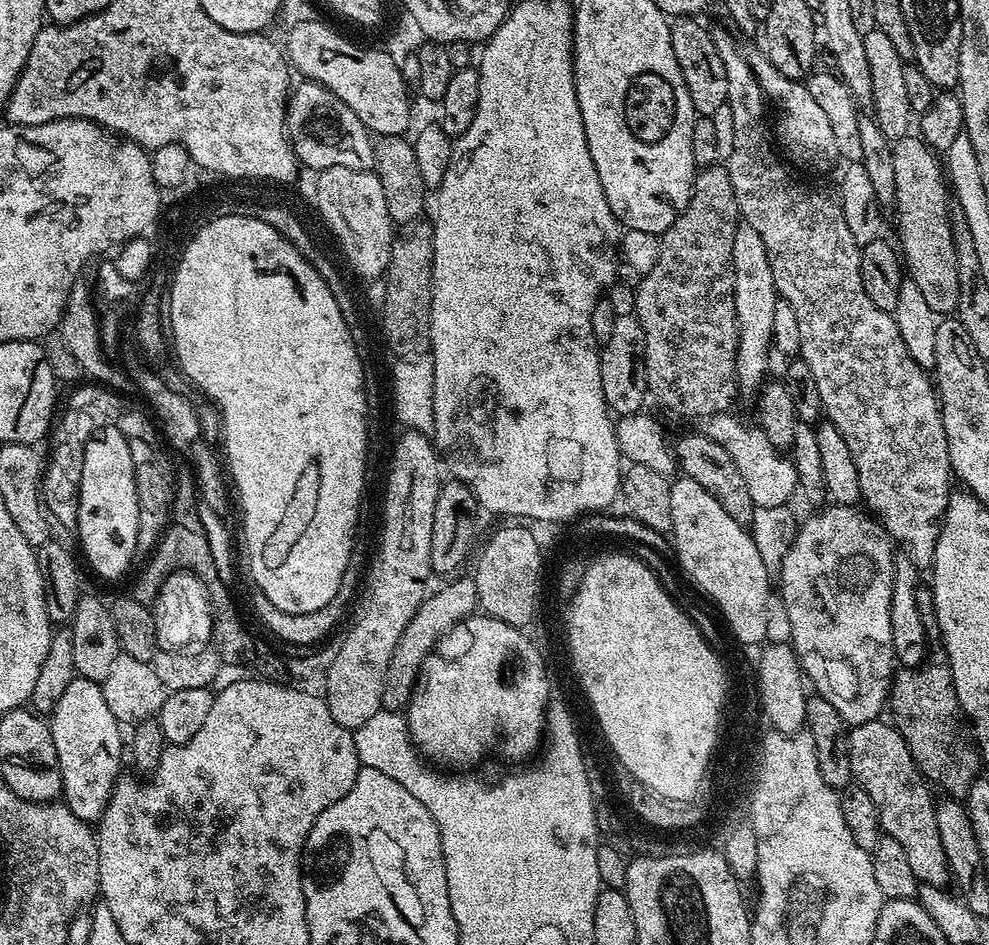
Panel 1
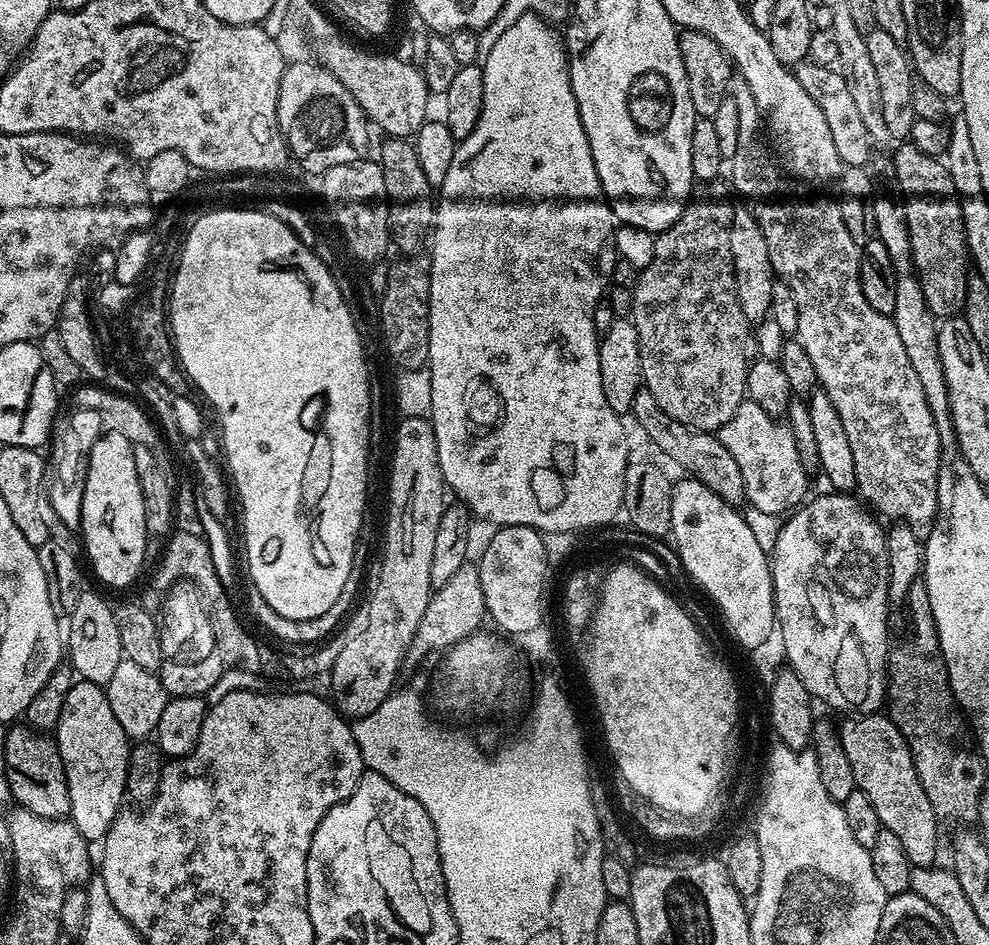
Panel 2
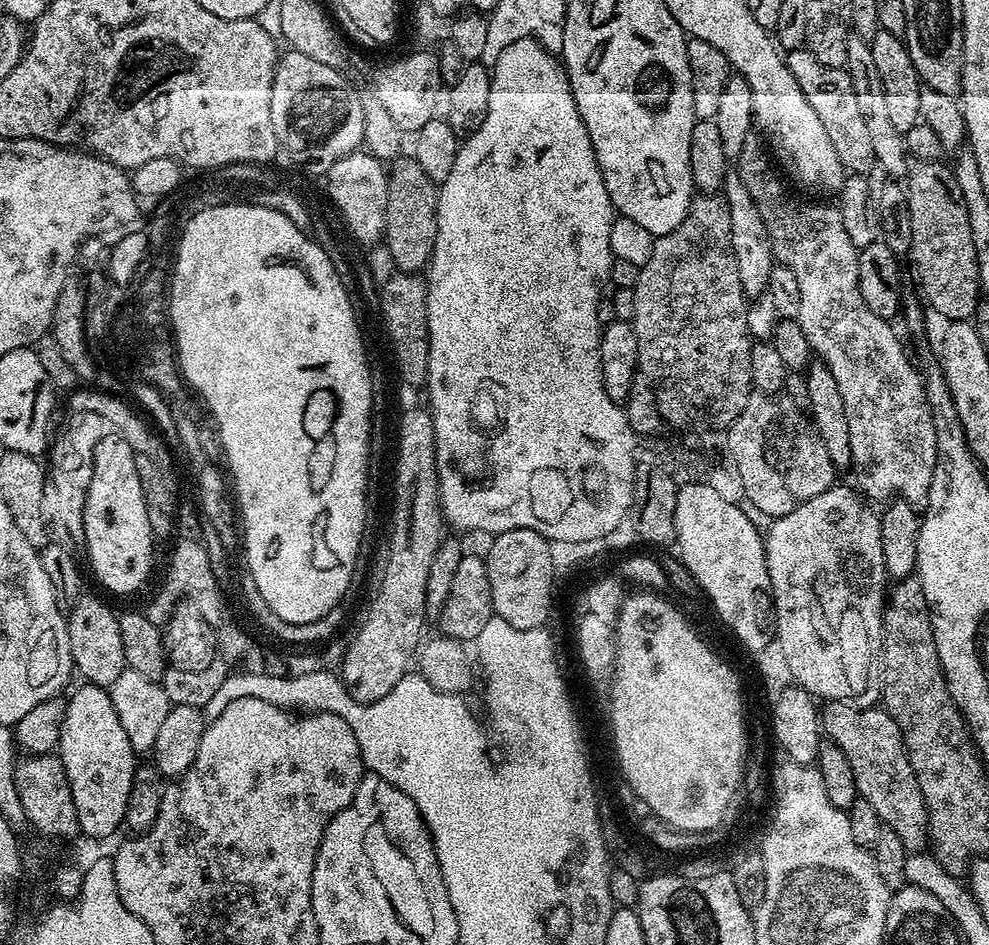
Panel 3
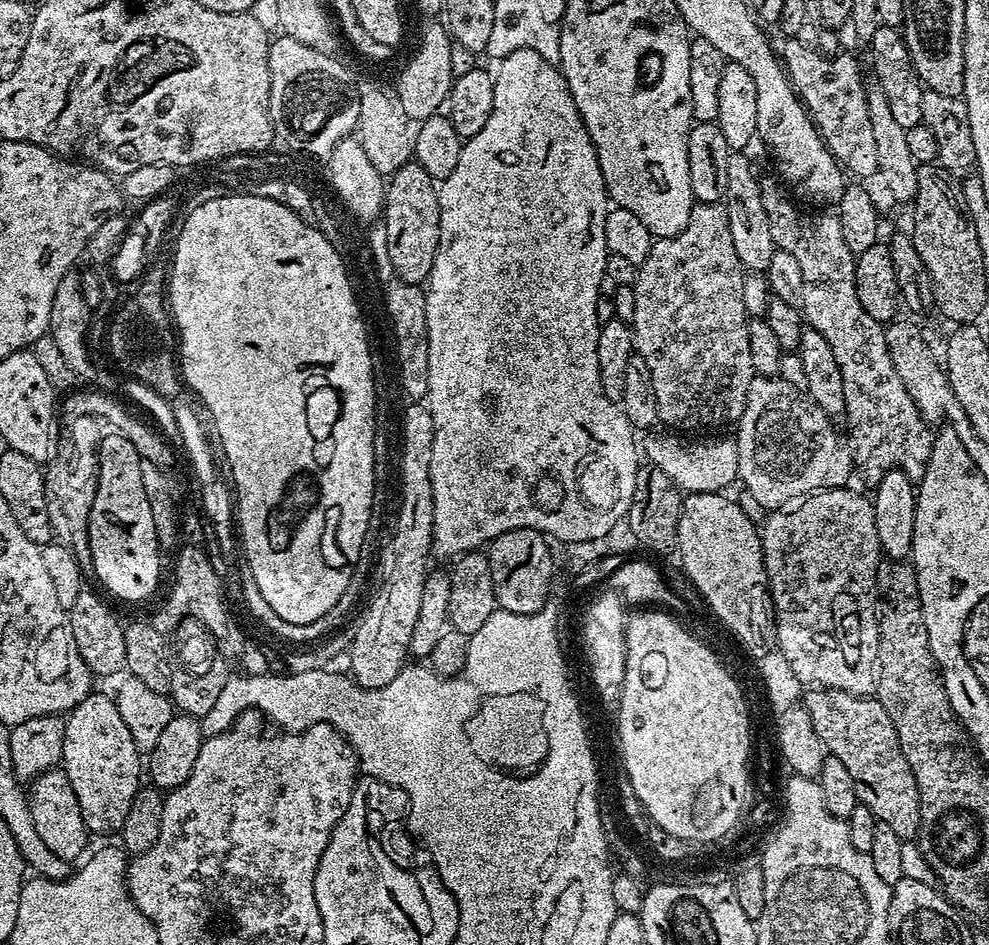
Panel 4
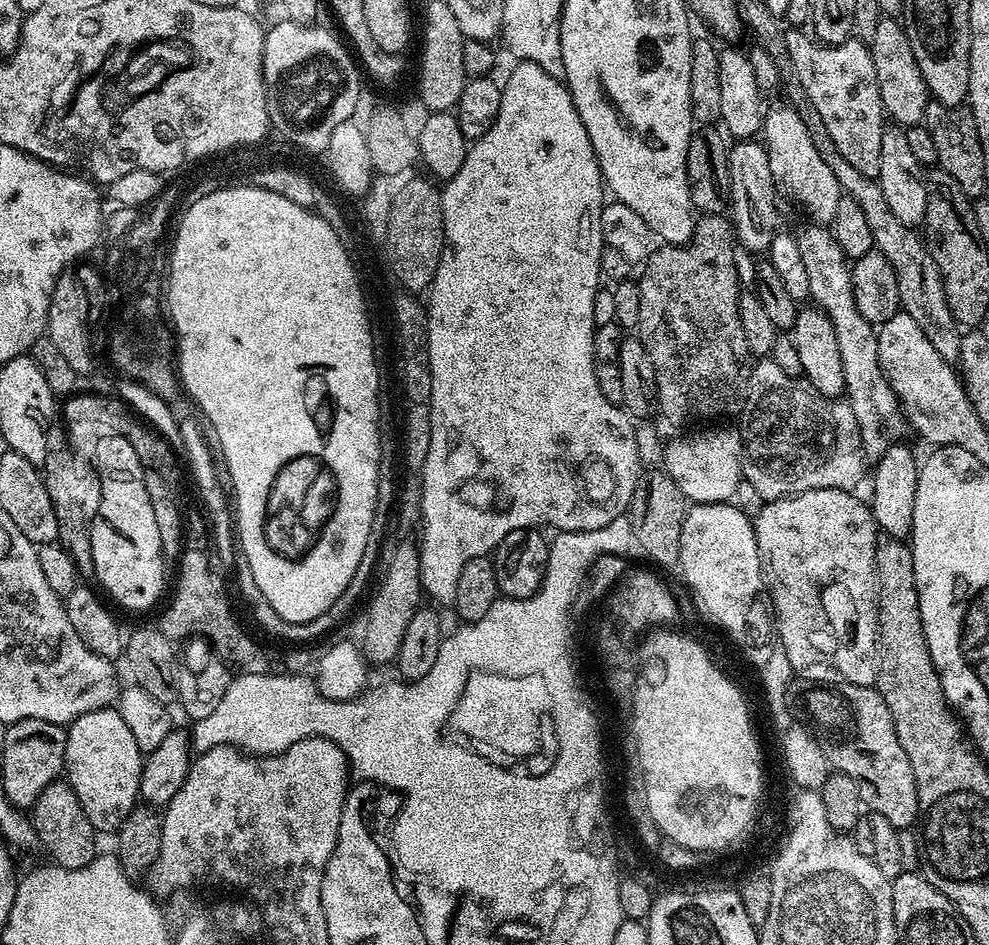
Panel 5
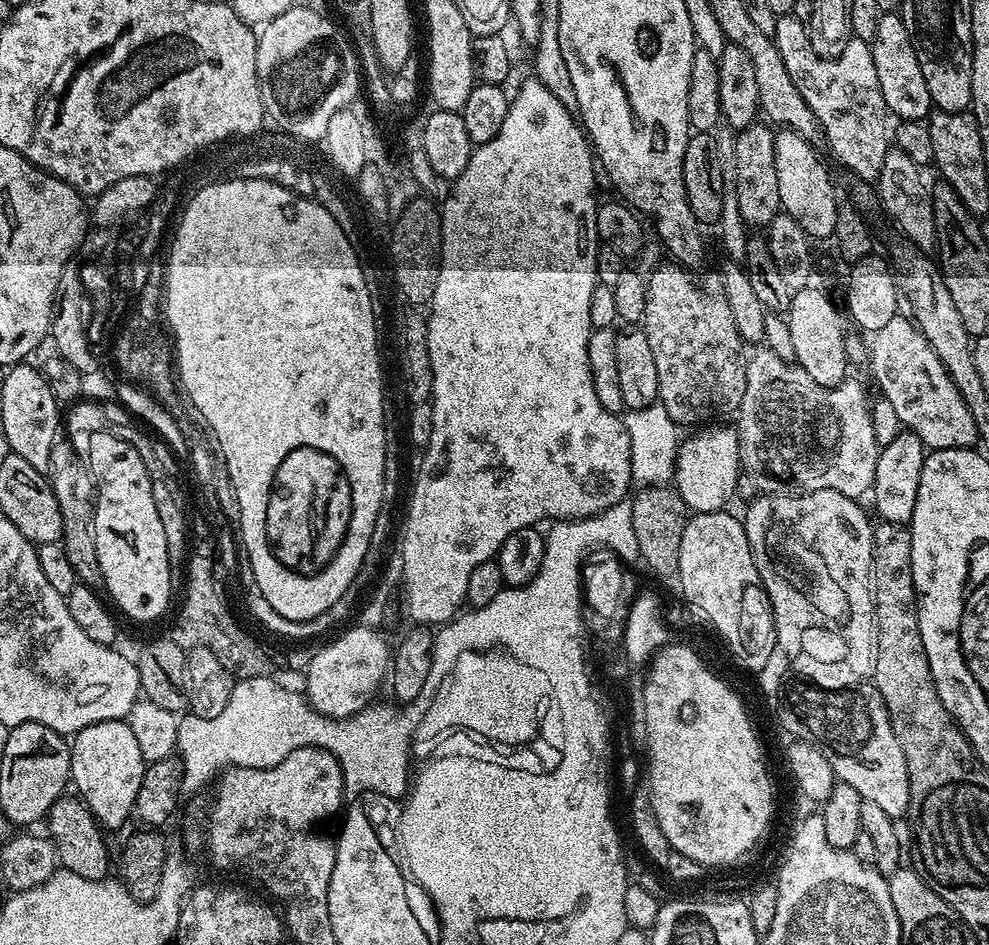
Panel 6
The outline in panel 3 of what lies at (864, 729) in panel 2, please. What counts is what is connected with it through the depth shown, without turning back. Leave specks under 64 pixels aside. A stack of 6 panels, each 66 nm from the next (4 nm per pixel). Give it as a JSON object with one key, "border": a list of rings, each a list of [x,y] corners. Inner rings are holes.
{"border":[[[829,700],[820,712],[823,735],[846,754],[850,770],[854,770],[854,782],[859,799],[870,802],[878,813],[881,825],[894,830],[905,846],[928,844],[928,811],[918,790],[918,778],[910,766],[910,758],[904,749],[902,734],[883,707],[854,708],[837,700]]]}

